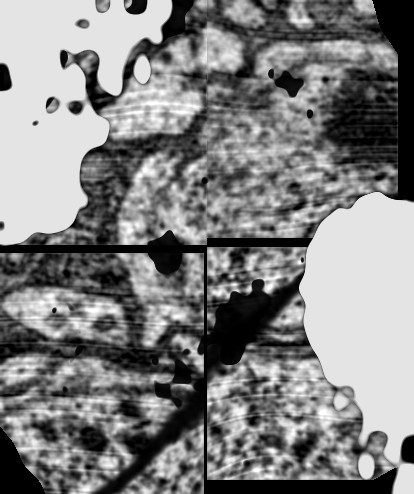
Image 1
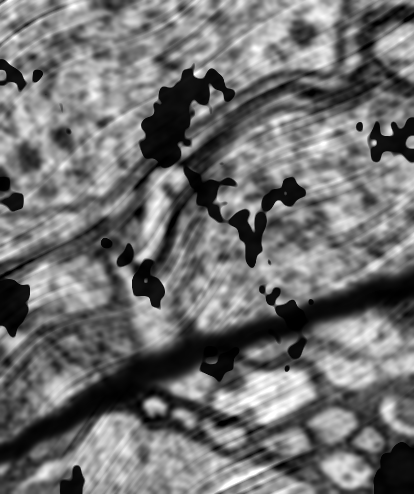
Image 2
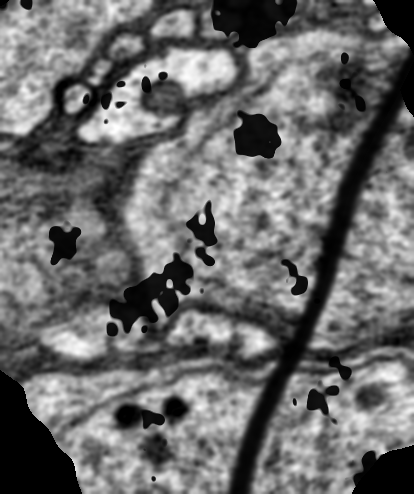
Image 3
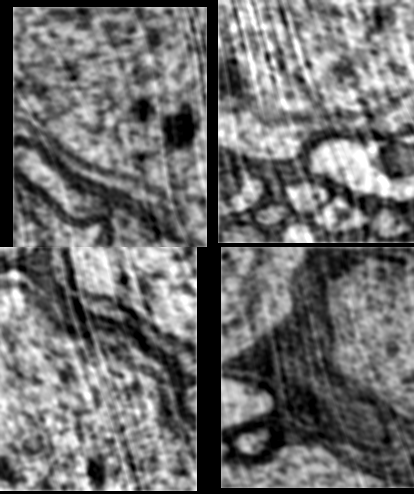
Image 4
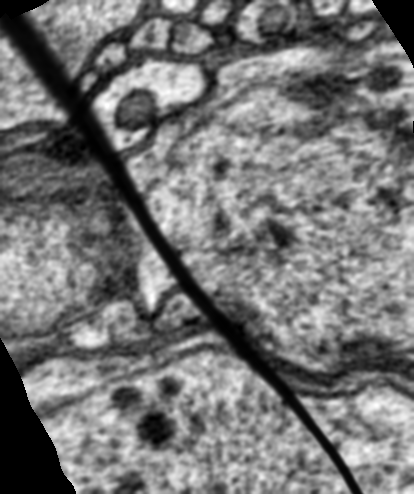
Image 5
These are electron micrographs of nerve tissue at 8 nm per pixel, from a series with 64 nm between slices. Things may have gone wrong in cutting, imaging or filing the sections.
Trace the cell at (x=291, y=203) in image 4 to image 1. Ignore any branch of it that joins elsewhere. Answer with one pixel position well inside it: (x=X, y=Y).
(x=238, y=9)

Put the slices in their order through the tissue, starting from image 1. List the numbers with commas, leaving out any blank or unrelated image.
1, 2, 3, 5, 4

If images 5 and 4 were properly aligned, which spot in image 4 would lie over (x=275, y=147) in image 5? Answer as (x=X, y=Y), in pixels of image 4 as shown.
(x=278, y=45)

